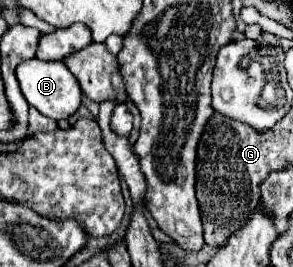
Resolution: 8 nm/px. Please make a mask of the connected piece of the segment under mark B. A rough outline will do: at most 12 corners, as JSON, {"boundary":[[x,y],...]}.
{"boundary":[[26,59],[16,77],[26,101],[50,119],[80,107],[64,61]]}

